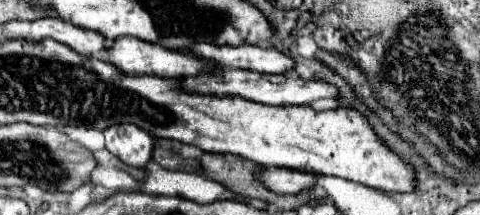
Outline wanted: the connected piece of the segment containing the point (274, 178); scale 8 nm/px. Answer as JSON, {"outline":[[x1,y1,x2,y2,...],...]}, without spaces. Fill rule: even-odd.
{"outline":[[268,168,262,174,262,182,280,194,296,194,314,184,314,176,300,172,300,170,286,170,286,168]]}

